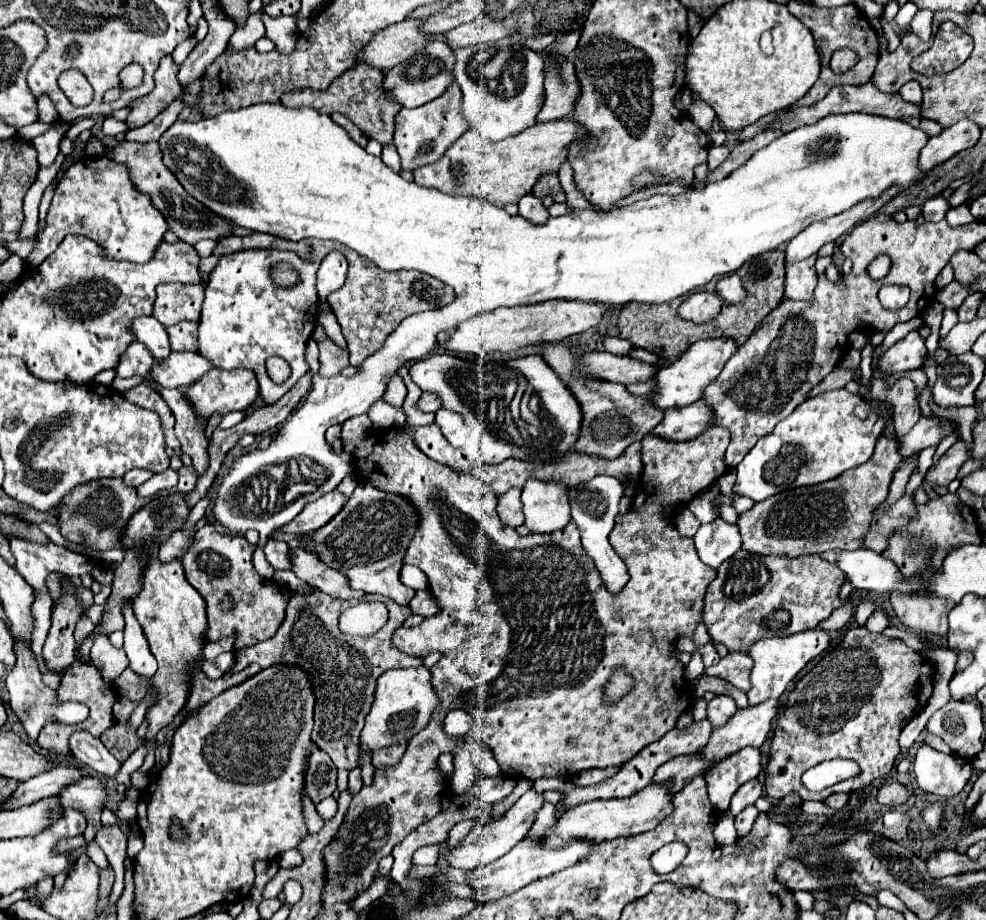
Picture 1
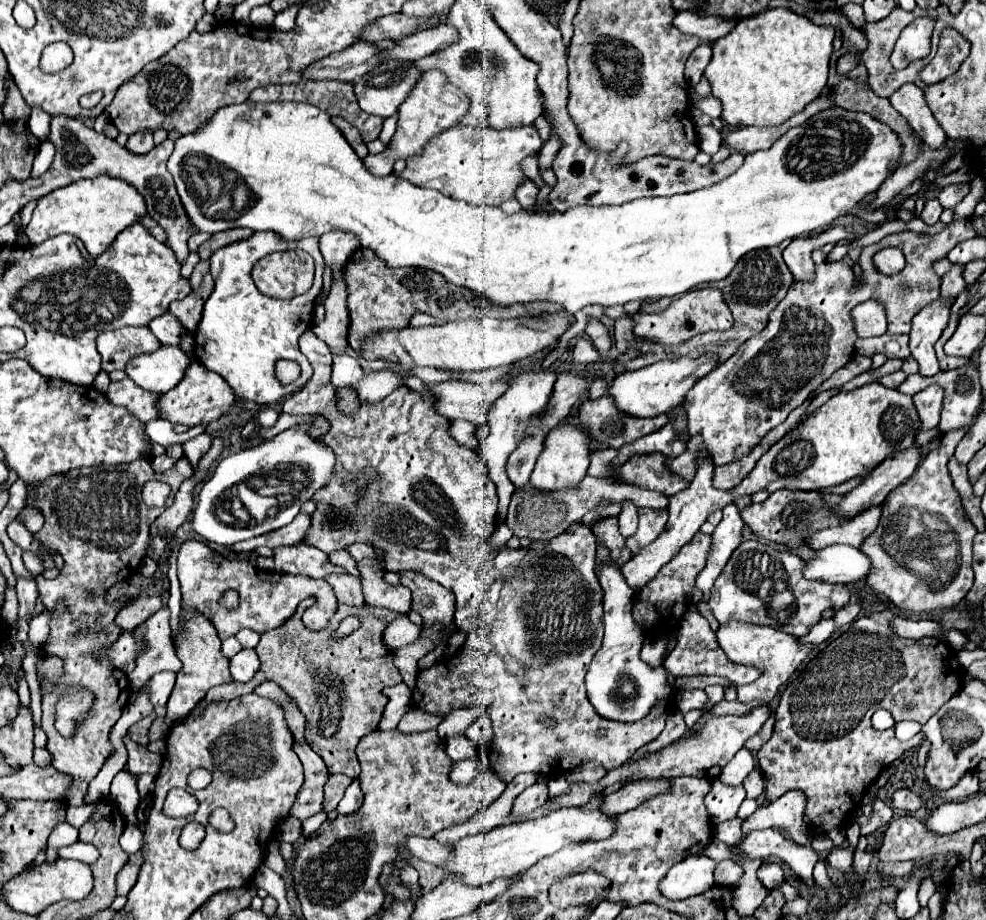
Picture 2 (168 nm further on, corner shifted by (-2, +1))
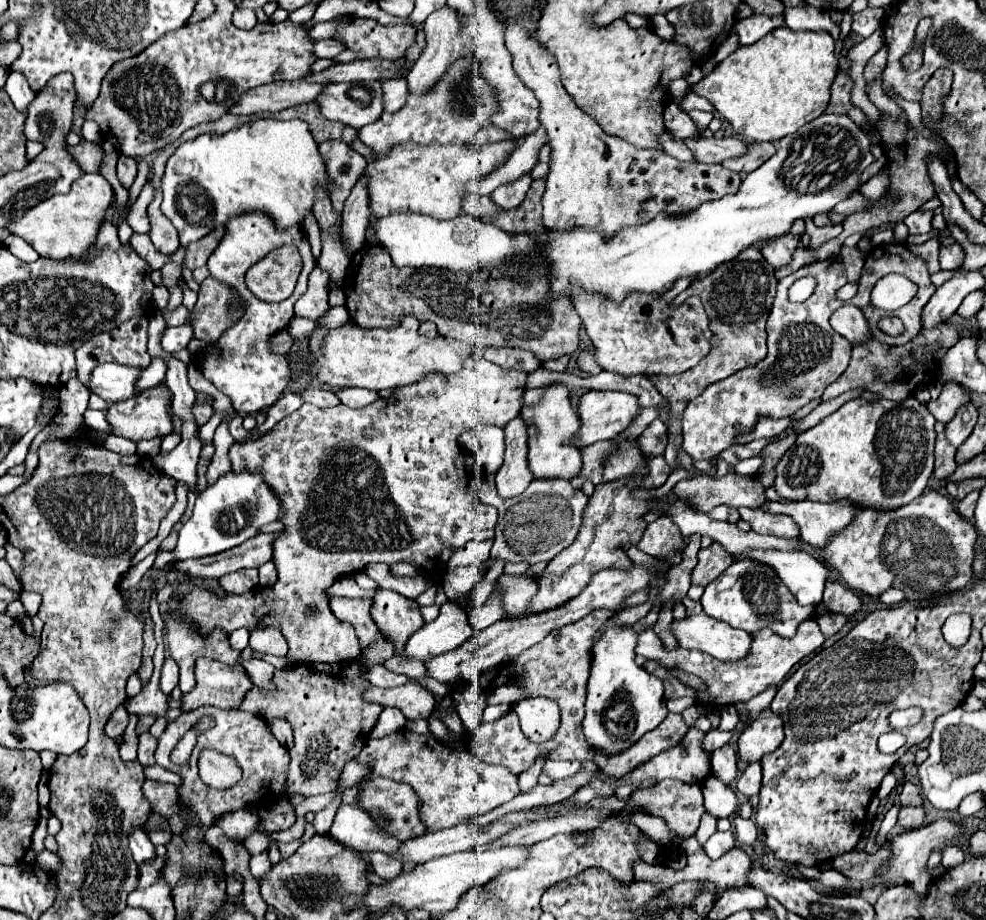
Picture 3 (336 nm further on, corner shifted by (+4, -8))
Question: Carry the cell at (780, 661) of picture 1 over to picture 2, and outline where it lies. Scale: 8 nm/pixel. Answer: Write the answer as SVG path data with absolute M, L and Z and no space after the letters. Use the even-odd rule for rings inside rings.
M731 620L729 624L721 624L715 634L717 634L717 644L723 648L723 652L727 654L727 658L731 662L749 664L749 666L763 670L763 676L757 678L755 682L751 682L747 686L737 686L737 700L739 702L759 700L763 704L769 704L777 696L779 686L783 686L789 680L789 676L797 670L797 666L813 650L813 646L799 644L797 638L785 634L783 630L773 630L771 626L759 626L759 624L737 622L737 620Z

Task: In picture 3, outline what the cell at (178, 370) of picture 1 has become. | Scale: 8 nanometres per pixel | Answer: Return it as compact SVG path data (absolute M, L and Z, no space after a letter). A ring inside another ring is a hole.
M99 365L91 373L89 389L105 399L107 403L127 401L127 397L135 397L137 381L143 369L127 369L127 365Z

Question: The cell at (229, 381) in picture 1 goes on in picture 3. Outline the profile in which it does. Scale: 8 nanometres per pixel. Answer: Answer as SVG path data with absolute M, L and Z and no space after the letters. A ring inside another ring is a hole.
M159 383L153 389L147 389L145 393L135 395L133 399L113 403L107 409L107 419L113 425L113 433L127 437L131 441L141 441L141 439L153 439L153 437L165 437L175 431L171 413L167 411L173 405L173 393L171 389L165 387L165 383Z

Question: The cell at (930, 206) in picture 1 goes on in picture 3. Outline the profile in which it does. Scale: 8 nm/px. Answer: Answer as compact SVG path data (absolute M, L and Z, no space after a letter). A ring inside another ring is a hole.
M913 211L911 215L905 217L905 225L909 227L909 233L913 235L925 235L929 233L933 227L931 227L931 219L933 219L933 211Z

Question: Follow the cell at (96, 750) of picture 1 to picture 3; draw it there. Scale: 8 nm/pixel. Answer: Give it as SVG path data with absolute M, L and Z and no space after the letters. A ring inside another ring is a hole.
M141 827L131 829L131 833L129 833L129 847L133 851L135 863L143 863L143 861L147 861L147 859L151 859L155 855L151 841L149 841L149 837L145 835L145 831Z

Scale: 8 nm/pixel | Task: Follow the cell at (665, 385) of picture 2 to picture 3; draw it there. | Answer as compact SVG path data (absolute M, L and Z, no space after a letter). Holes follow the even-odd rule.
M587 391L579 401L579 447L613 439L639 415L639 399L621 391Z

